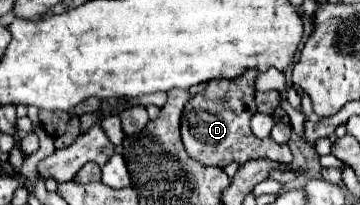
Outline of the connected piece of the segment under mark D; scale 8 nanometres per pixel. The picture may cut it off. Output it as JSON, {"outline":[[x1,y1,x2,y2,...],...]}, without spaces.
{"outline":[[246,71,238,79,210,81,204,91,196,93,182,113,182,141,188,155,204,165,226,167,232,161,246,163,250,159,272,159,290,163,292,153,288,145,278,145,270,137,258,139,250,131,250,119,256,113,254,81,258,71]]}

